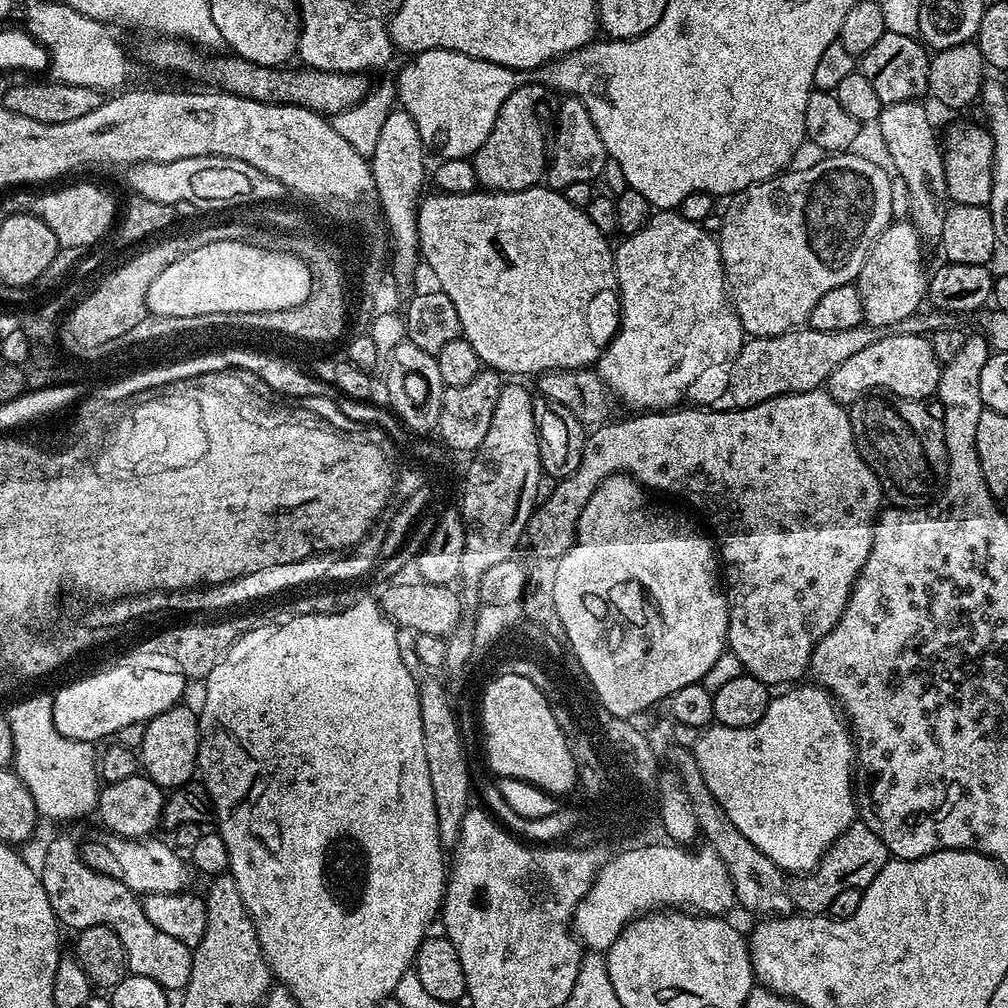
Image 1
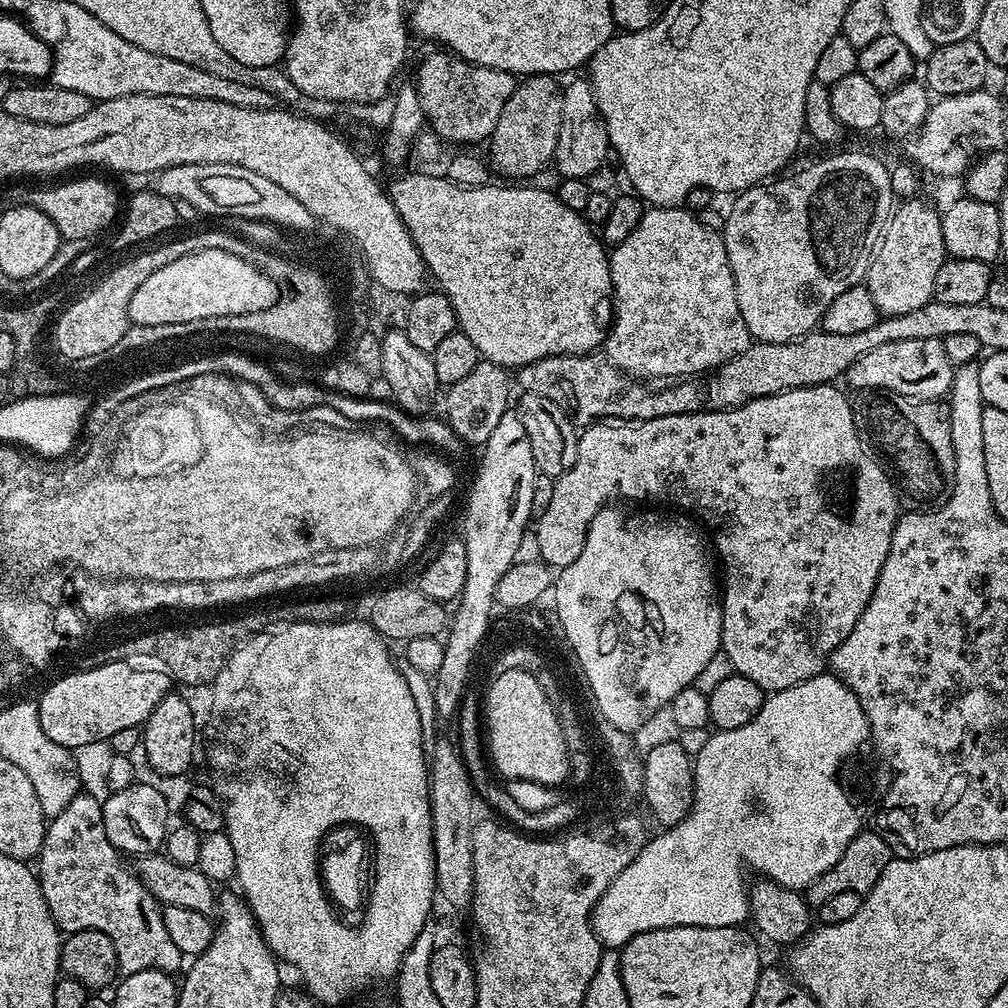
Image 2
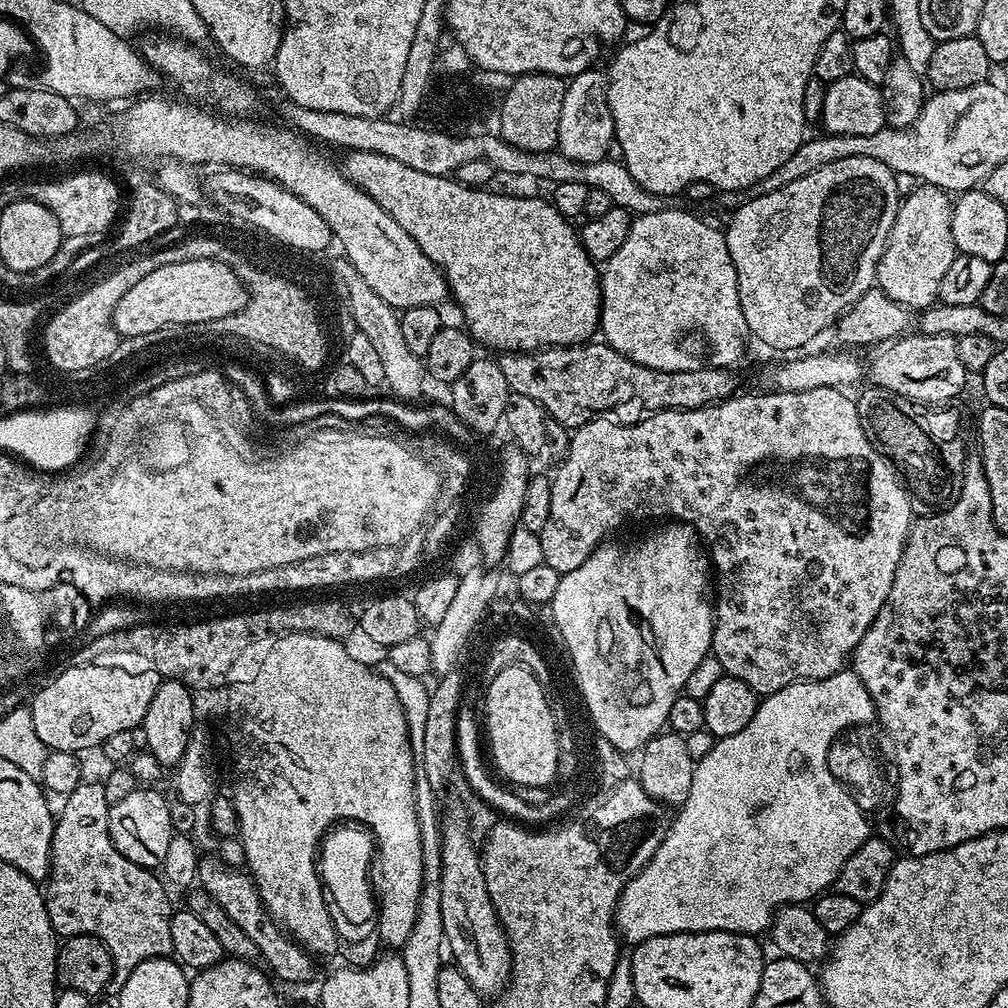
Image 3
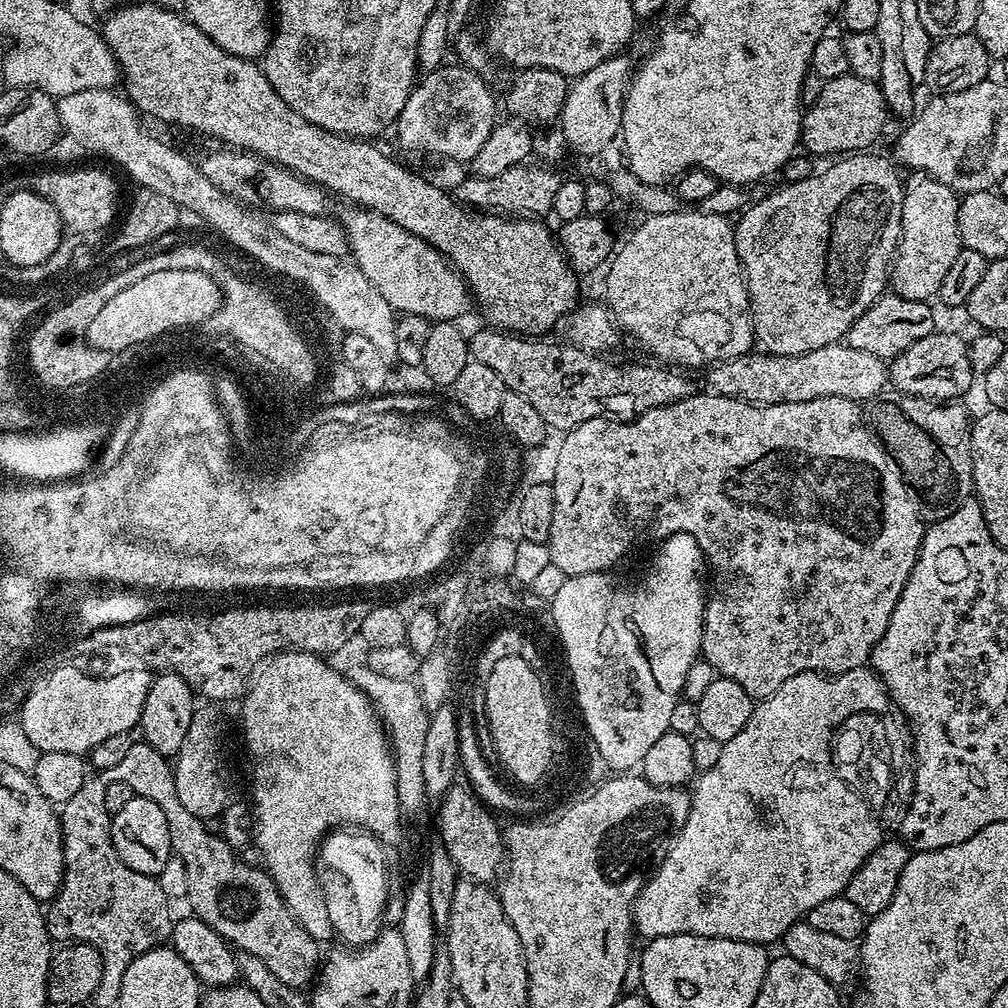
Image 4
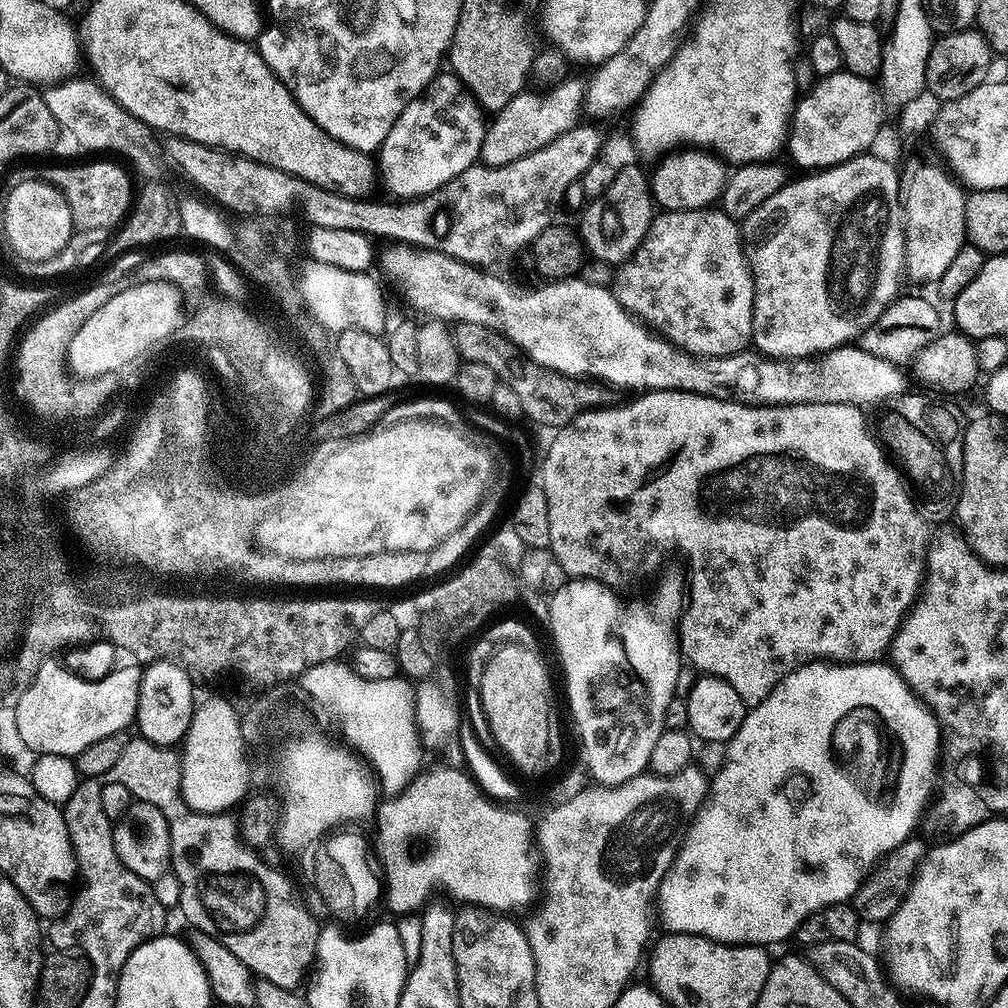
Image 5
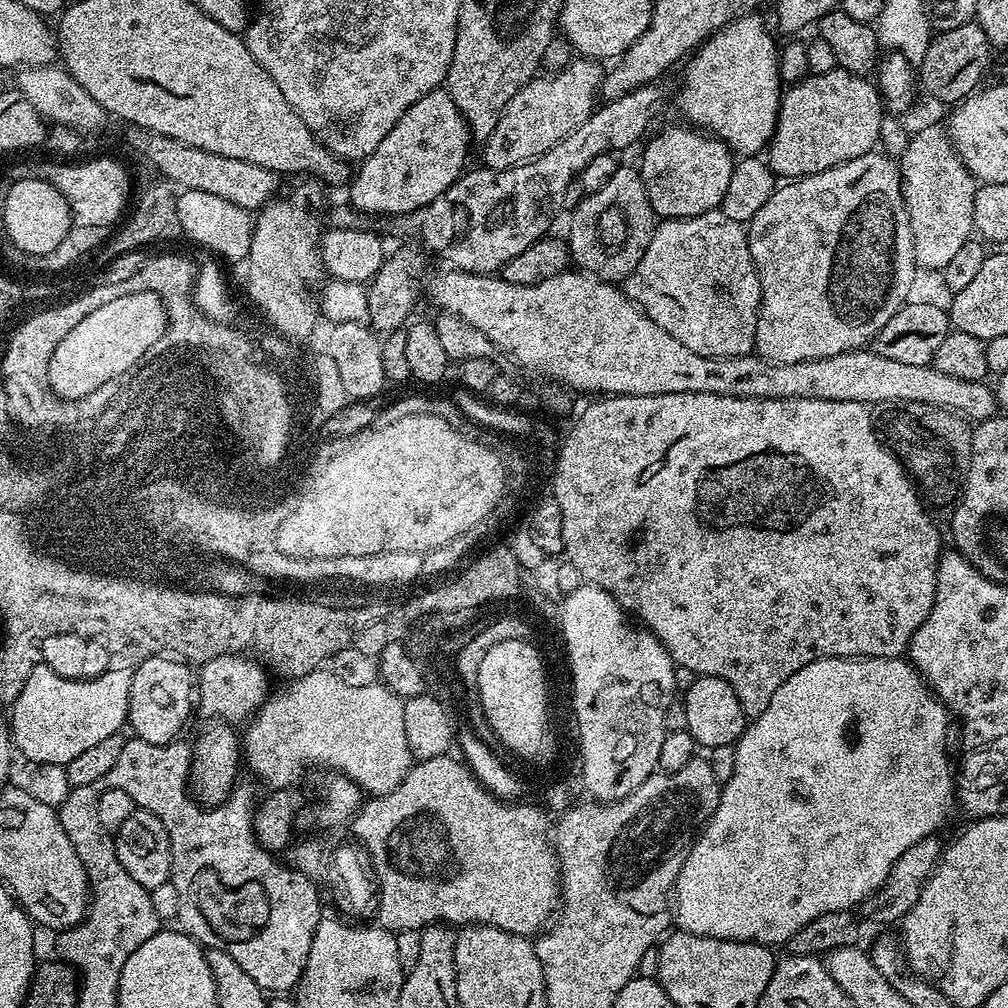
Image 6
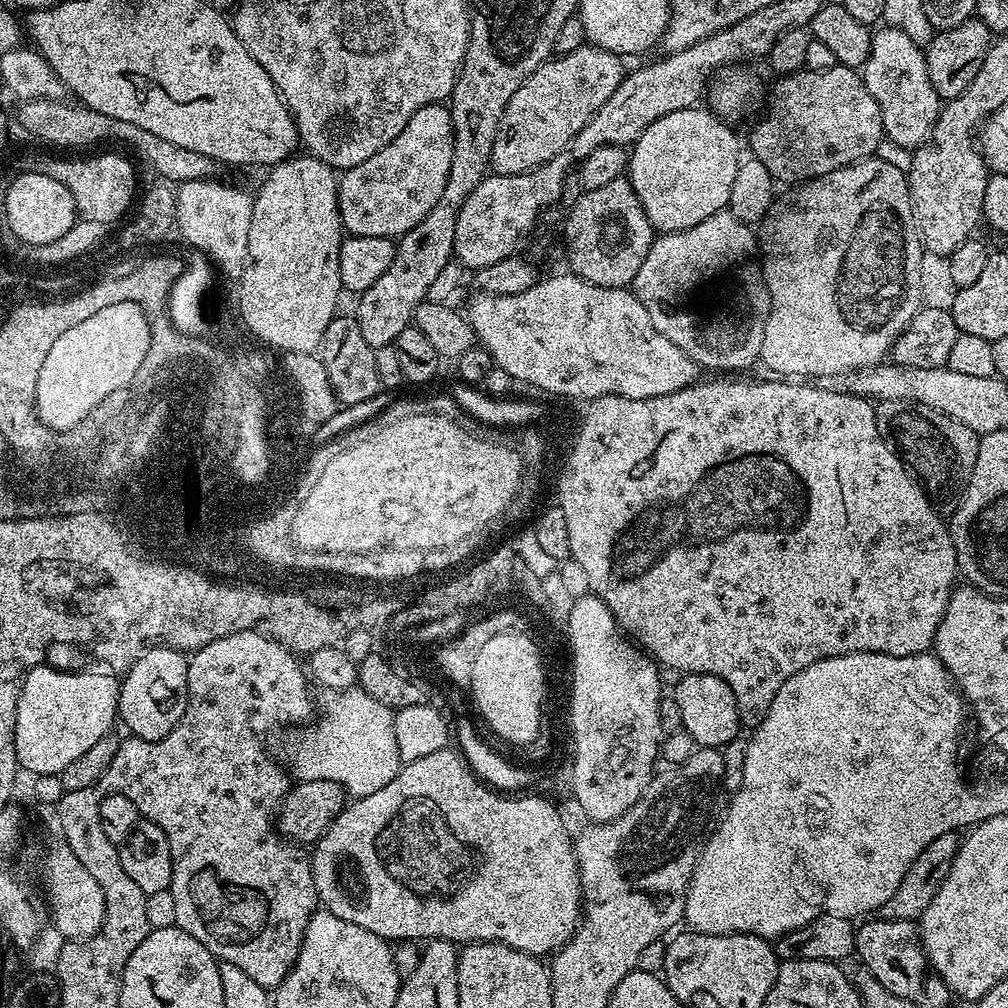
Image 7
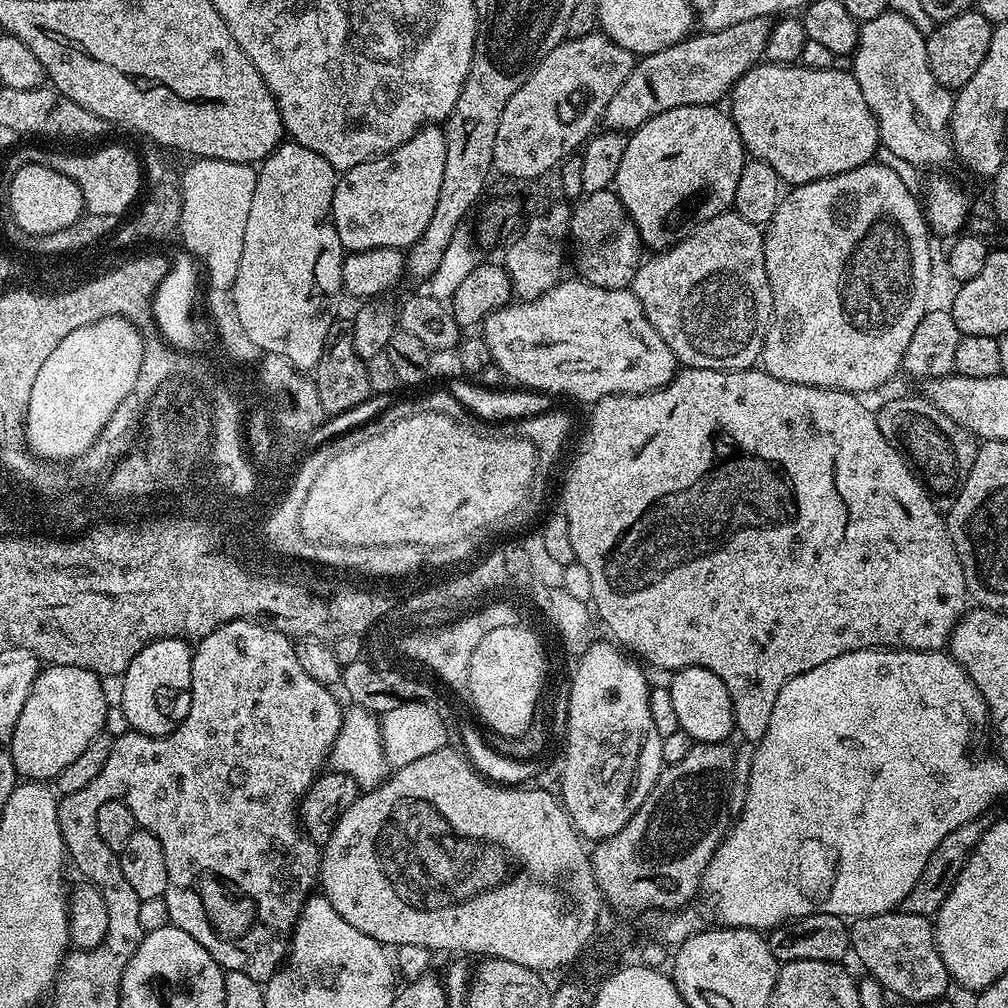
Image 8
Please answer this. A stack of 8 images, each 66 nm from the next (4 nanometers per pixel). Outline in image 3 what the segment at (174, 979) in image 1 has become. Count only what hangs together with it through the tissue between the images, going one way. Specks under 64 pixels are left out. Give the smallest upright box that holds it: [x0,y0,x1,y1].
[44,794,174,994]

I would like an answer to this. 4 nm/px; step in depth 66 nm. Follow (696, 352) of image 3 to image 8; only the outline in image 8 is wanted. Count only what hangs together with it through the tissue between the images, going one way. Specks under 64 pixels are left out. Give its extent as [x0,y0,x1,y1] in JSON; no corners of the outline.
[630,210,772,372]

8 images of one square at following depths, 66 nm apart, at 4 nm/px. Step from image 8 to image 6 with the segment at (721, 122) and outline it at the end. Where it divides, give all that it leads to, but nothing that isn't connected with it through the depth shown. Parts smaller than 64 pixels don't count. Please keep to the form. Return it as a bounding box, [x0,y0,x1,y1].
[638,126,733,218]

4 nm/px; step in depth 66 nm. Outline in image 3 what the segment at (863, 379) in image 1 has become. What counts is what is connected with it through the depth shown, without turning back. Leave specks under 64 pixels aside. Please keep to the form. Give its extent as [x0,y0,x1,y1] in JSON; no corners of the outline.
[866,331,970,406]

